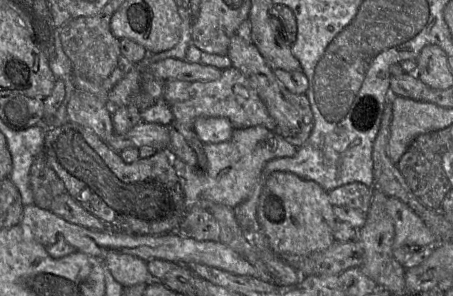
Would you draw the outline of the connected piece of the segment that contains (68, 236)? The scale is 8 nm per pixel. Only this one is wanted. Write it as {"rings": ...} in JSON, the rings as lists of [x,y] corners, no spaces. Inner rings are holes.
{"rings":[[[34,204],[25,206],[19,223],[30,237],[45,248],[57,242],[65,242],[75,247],[77,252],[103,260],[109,254],[127,254],[145,262],[163,260],[188,266],[193,263],[203,264],[213,268],[238,275],[260,278],[260,272],[237,252],[219,241],[196,241],[180,237],[176,233],[159,236],[134,236],[121,232],[94,231],[67,222],[49,210],[43,210]]]}

